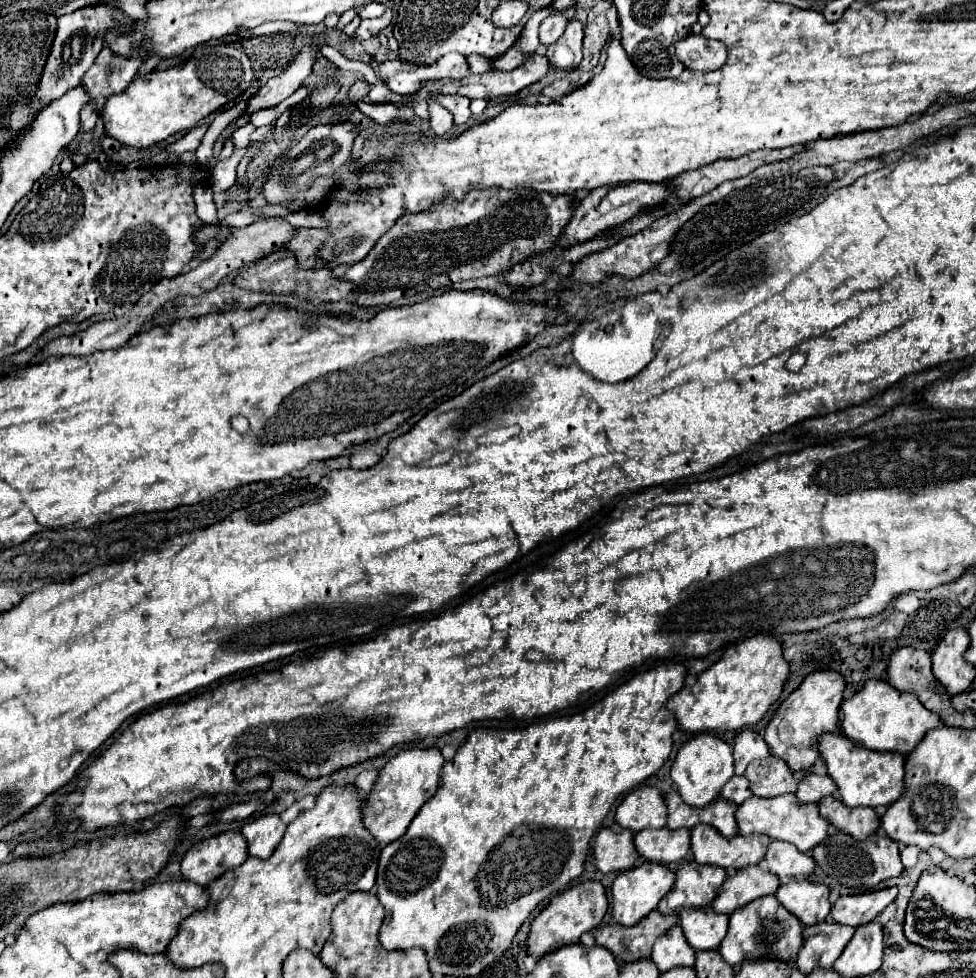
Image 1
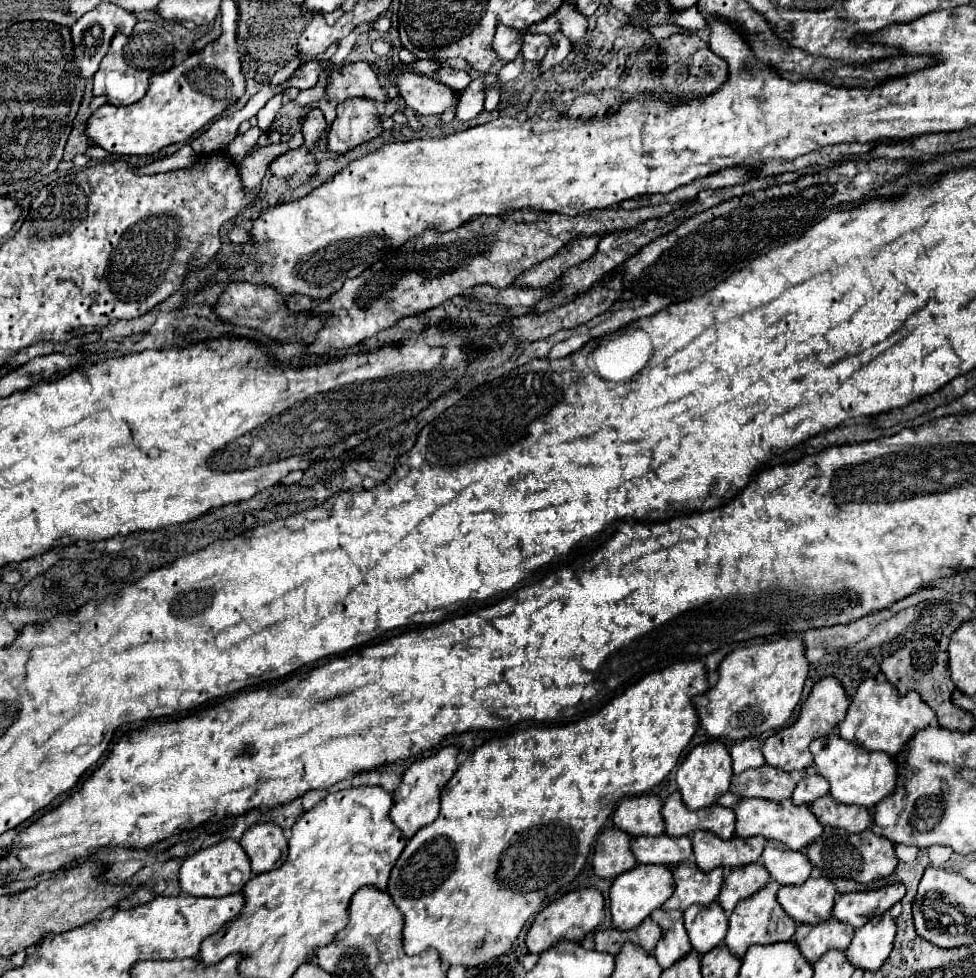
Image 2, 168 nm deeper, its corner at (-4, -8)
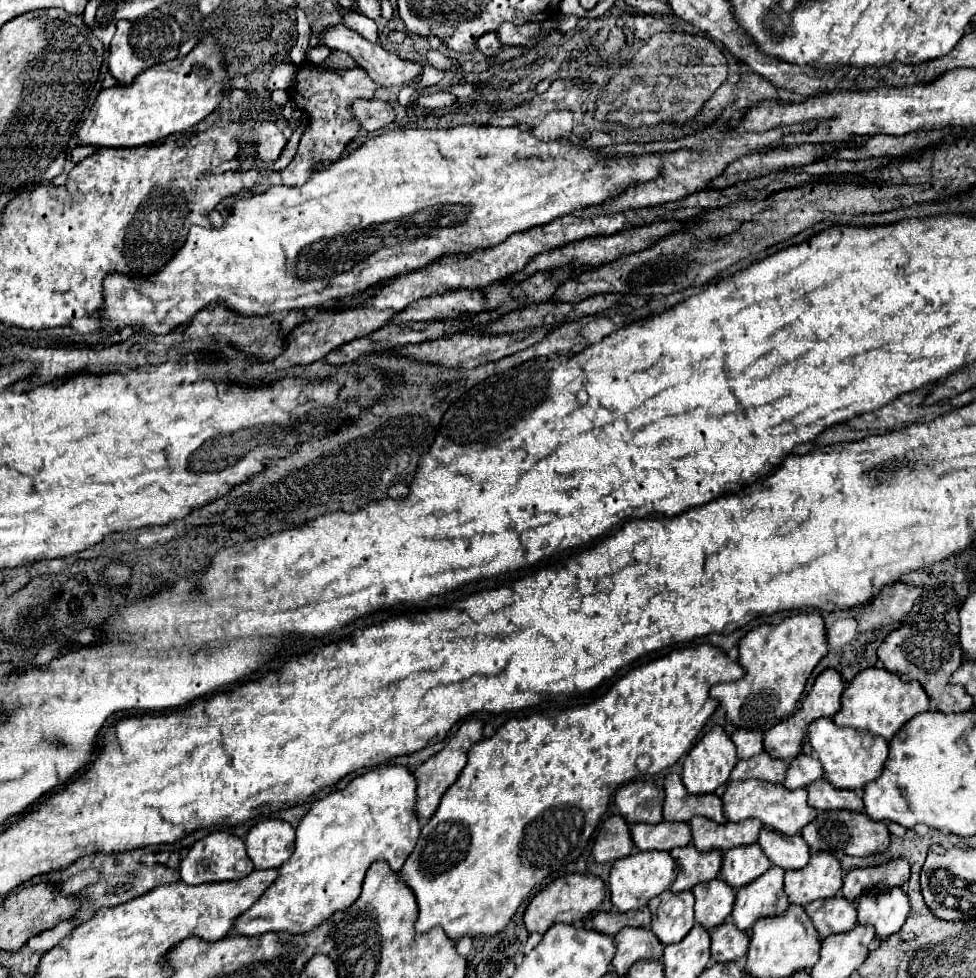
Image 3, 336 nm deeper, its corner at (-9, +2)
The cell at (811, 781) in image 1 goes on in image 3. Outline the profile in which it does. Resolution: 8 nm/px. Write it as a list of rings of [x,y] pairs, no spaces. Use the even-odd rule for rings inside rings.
[[[800,755],[800,757],[796,757],[796,761],[790,763],[784,787],[788,787],[790,791],[804,789],[806,785],[810,785],[822,777],[824,777],[824,769],[822,769],[820,761],[810,755]]]

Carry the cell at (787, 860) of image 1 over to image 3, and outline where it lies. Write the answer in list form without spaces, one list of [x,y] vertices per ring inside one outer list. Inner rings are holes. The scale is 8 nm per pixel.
[[[764,827],[760,831],[758,843],[760,843],[762,851],[766,853],[766,857],[774,865],[782,867],[784,871],[804,869],[808,865],[808,861],[810,861],[808,843],[800,835],[788,837],[788,835],[782,835],[778,831],[772,831],[772,829]]]

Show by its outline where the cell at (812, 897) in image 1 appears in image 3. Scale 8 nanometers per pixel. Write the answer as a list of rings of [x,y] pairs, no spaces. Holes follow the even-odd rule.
[[[818,853],[818,855],[812,855],[810,863],[800,869],[800,871],[786,871],[786,877],[784,877],[784,891],[790,899],[790,903],[794,905],[808,905],[816,899],[830,899],[830,897],[836,897],[842,889],[842,869],[840,869],[840,861],[830,855],[830,853]]]

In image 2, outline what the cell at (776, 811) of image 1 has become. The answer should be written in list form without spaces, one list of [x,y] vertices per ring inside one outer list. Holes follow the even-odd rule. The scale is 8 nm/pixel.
[[[743,797],[739,803],[735,803],[733,813],[737,817],[735,821],[735,835],[737,837],[751,837],[751,835],[763,835],[765,839],[775,839],[787,845],[793,851],[807,849],[809,843],[813,843],[815,837],[823,833],[821,823],[811,815],[807,805],[793,805],[791,801],[767,801],[767,799],[749,799]]]

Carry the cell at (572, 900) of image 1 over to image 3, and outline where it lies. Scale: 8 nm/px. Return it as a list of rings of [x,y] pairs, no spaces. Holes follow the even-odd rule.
[[[572,873],[572,875],[558,877],[556,881],[552,881],[544,891],[540,891],[530,901],[530,905],[528,905],[526,913],[524,913],[524,925],[526,925],[528,931],[546,933],[556,923],[576,923],[576,921],[582,921],[584,917],[588,917],[590,913],[594,913],[602,905],[604,893],[606,893],[604,891],[604,883],[596,875]]]

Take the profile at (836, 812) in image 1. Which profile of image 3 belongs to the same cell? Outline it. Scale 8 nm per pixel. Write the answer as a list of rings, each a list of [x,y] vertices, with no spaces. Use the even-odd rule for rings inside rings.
[[[818,779],[812,785],[806,787],[808,801],[818,811],[830,811],[830,809],[850,809],[850,811],[864,811],[862,791],[842,791],[834,789],[832,783],[826,779]]]

